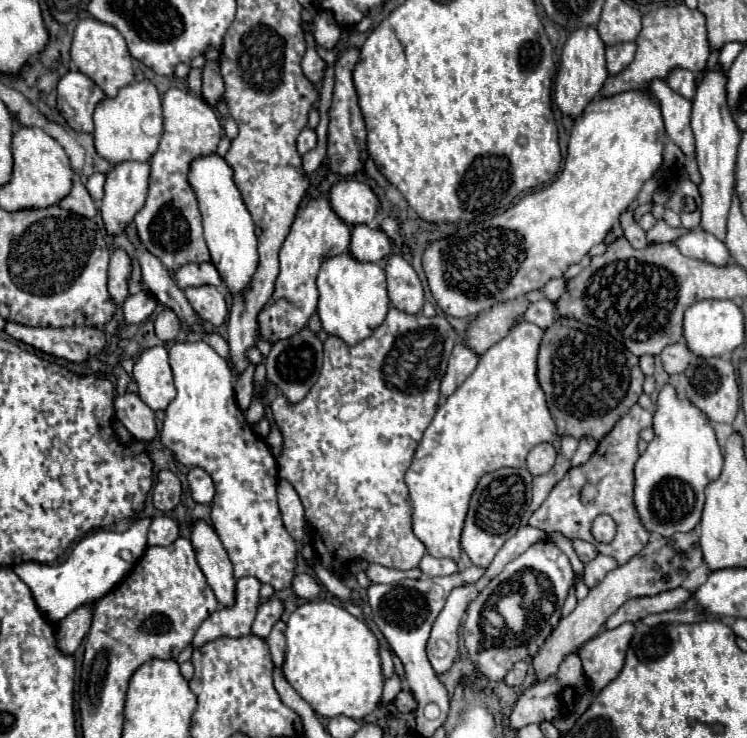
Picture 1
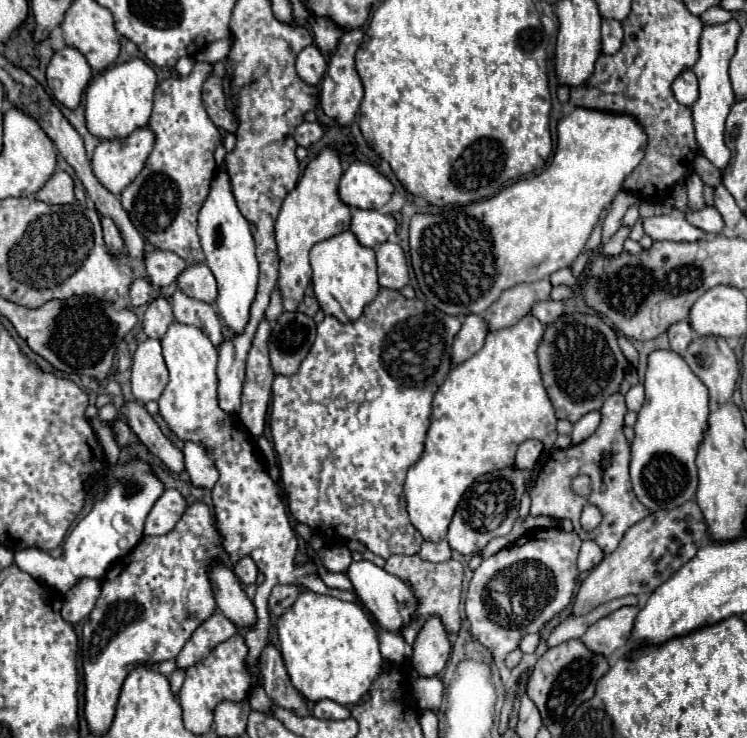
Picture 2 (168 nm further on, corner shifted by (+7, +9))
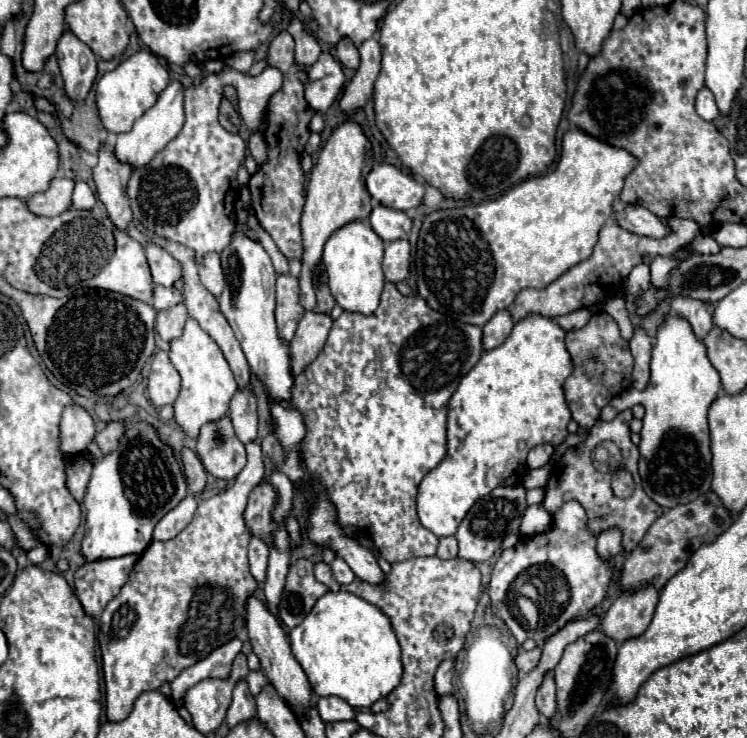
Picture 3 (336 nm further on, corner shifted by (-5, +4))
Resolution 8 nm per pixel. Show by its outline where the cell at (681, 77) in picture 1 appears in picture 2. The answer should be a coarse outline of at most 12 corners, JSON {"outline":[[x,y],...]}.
{"outline":[[688,69],[672,85],[678,103],[692,107],[698,79]]}

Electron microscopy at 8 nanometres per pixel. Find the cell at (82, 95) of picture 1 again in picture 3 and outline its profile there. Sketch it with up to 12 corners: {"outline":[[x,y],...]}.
{"outline":[[72,32],[56,46],[64,90],[82,102],[96,78],[96,56]]}

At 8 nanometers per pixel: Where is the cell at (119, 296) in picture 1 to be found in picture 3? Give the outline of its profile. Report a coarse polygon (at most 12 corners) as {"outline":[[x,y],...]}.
{"outline":[[102,146],[94,168],[98,196],[118,230],[132,224],[130,166]]}

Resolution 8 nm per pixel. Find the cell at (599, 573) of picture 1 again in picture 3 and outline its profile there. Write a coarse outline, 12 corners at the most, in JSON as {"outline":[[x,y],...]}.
{"outline":[[620,530],[598,536],[596,552],[604,562],[622,552]]}

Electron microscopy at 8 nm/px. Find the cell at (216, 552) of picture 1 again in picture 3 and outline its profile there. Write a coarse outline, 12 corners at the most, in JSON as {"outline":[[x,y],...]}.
{"outline":[[256,596],[246,630],[262,672],[296,714],[312,690],[280,620]]}

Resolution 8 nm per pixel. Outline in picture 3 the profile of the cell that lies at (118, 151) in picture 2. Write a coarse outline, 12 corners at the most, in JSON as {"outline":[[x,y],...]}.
{"outline":[[170,82],[114,154],[138,170],[184,124],[184,88]]}

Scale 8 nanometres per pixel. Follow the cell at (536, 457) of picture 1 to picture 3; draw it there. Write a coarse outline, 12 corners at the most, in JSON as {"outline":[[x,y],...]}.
{"outline":[[540,444],[528,452],[528,466],[540,468],[554,454],[552,444]]}

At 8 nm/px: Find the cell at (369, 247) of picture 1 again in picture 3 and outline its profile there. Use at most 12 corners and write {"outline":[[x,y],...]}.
{"outline":[[376,204],[370,226],[384,242],[408,236],[406,212]]}

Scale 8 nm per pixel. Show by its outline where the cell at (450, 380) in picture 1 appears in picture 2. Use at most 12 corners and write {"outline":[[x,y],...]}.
{"outline":[[468,315],[454,337],[452,363],[458,365],[484,347],[488,323]]}

